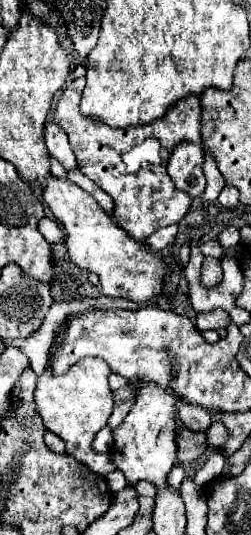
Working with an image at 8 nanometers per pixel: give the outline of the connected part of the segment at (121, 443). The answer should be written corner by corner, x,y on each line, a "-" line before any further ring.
134,381
136,387
136,403
132,405
130,413
122,421
120,427
112,431
114,435
114,449
112,459
116,467
126,475
128,483
138,483
138,481
150,481
156,487
164,487
166,475
170,469
178,463
176,453
176,403
182,401
172,387
158,387
152,381

